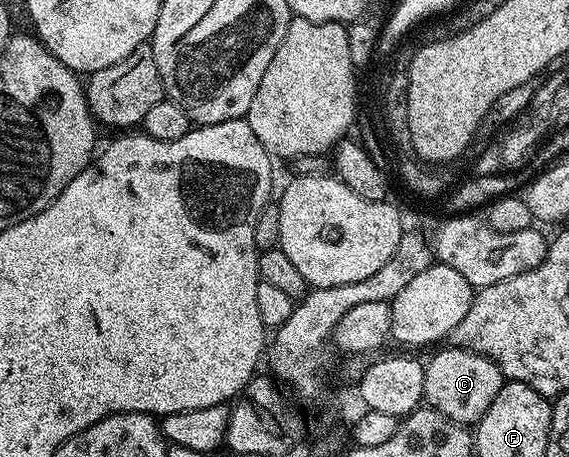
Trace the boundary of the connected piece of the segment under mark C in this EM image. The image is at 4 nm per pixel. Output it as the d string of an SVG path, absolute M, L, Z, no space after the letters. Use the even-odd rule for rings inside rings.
M450 345L448 349L438 349L438 354L425 362L424 401L452 422L476 424L481 421L487 408L491 408L491 400L499 396L503 375L500 368L485 354L477 354L474 350L464 350L461 346L454 345Z

